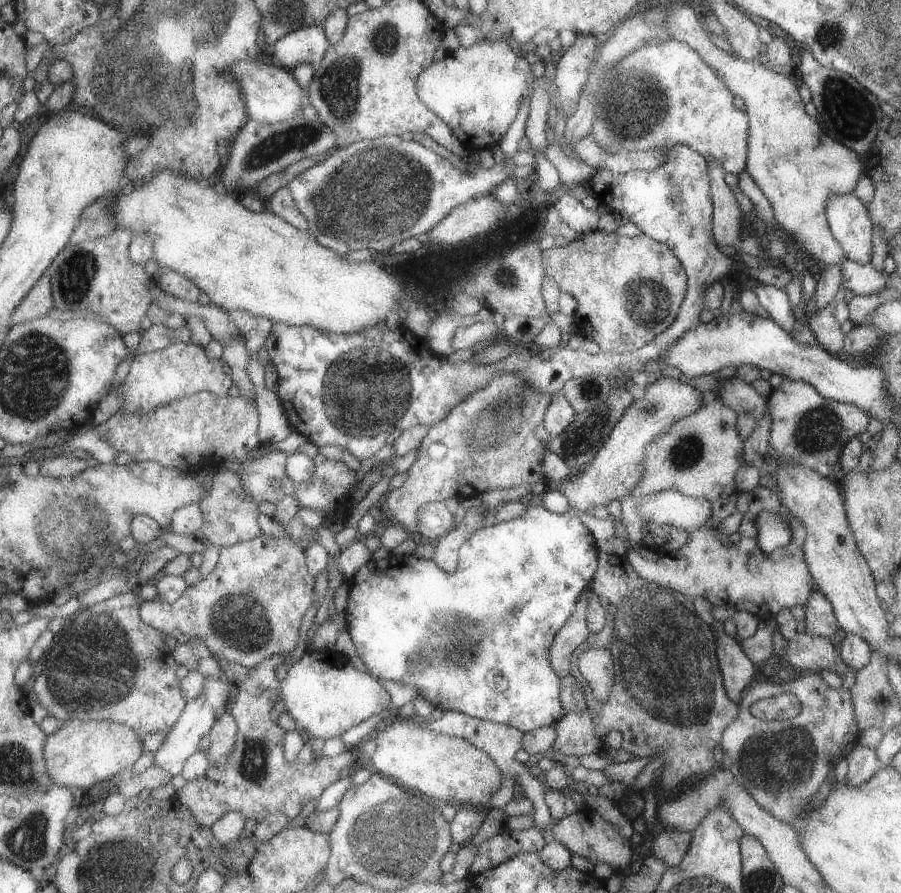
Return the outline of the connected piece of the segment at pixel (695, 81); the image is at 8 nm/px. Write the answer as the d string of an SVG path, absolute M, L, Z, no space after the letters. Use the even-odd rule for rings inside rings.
M668 39L664 42L648 41L645 45L639 46L598 79L593 101L596 103L596 110L590 134L598 144L612 153L639 152L683 144L699 152L707 160L724 160L722 166L726 173L738 174L746 166L748 118L742 110L734 108L734 95L716 71L686 43Z

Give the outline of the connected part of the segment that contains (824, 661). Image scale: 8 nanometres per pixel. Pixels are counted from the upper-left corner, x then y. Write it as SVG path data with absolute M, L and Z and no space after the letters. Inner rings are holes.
M796 633L788 641L788 648L783 657L800 670L834 670L842 680L850 670L849 666L840 658L840 653L832 645L829 637L815 637L804 633Z

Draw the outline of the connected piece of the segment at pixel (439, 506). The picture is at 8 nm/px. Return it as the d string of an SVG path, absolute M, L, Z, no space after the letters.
M444 502L425 504L418 511L418 528L424 540L436 543L456 526L456 516Z

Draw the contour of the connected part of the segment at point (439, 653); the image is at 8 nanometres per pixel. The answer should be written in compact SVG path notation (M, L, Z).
M527 500L527 509L520 516L478 529L478 532L461 548L458 572L446 572L434 558L419 558L415 554L400 556L387 554L384 558L372 559L358 571L356 578L350 583L348 604L343 617L348 622L348 632L352 636L351 640L358 650L358 655L368 667L367 672L378 680L387 679L418 687L424 698L434 702L444 712L462 711L470 716L508 725L525 733L555 724L565 714L559 699L560 678L551 667L549 648L556 633L575 611L580 595L590 591L590 583L596 572L599 556L596 540L580 522L576 510L569 508L566 512L553 513L543 506L532 506Z

